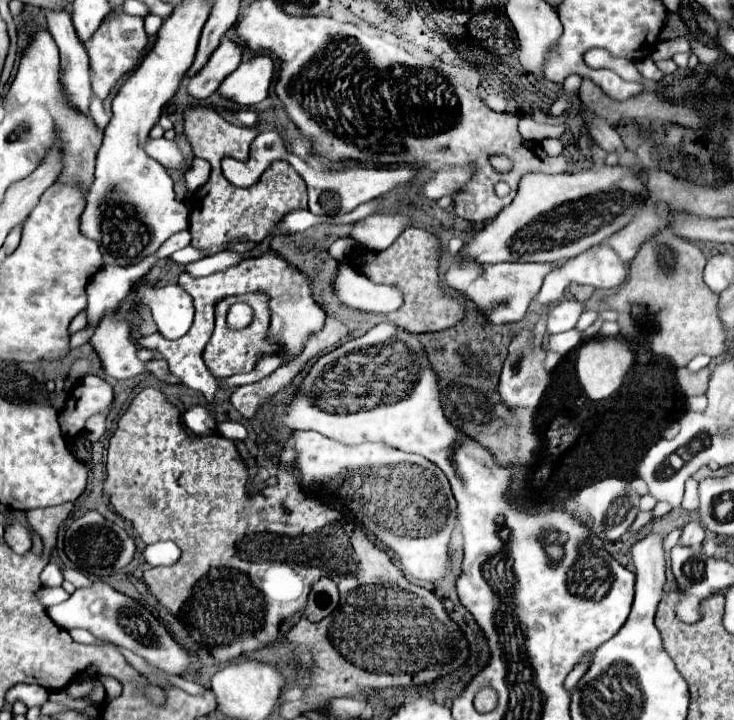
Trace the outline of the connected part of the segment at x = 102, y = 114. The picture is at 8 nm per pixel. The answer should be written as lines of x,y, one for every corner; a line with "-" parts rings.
93,103
91,119
95,121
95,125
97,125
99,129
105,129
105,125
107,125
109,119
111,119
111,111
109,111
109,107
105,107
103,103

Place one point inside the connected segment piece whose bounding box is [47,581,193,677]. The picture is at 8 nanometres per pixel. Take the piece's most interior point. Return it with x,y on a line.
109,615

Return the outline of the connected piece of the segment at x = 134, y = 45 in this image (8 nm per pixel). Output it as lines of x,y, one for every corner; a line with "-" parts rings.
119,15
107,23
101,23
101,27
85,43
91,61
91,73
93,73
93,93
105,99
111,87
117,83
117,79
127,71
135,69
139,61
139,53
145,49
145,45
147,45
147,33
143,29
143,17

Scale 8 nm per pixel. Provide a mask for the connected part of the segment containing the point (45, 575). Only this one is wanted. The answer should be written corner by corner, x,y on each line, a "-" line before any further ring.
53,561
47,563
47,567
41,573
41,583
45,587
59,587
63,583
63,575
61,575
61,569
57,563
53,563

